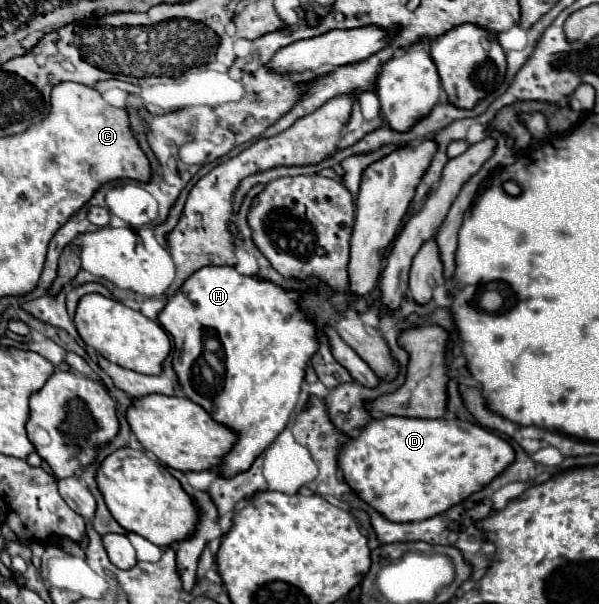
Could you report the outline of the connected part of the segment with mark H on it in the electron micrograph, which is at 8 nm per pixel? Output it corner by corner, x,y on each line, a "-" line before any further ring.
203,267
201,271
195,271
185,283
183,287
175,293
175,297
171,297
165,305
165,309
161,311
159,315
159,325
173,335
173,341
175,341
175,361
173,361
173,367
177,371
177,377
181,379
181,389
183,393
199,403
207,413
211,413
211,417
231,429
235,429
239,433
239,439
237,443
233,445
233,449
225,455
223,459
223,465
219,467
219,473
221,475
235,475
235,473
241,473
245,469
251,467
253,459
263,453
275,439
277,435
285,429
295,405
297,405
297,399
299,399
299,391
301,391
301,383
305,381
305,367
309,363
309,359
315,355
317,351
317,329
315,329
315,321
299,307
299,297
301,293
299,291
289,291
289,289
283,289
279,285
275,285
273,281
267,281
267,279
259,279
257,275
241,275
235,267

